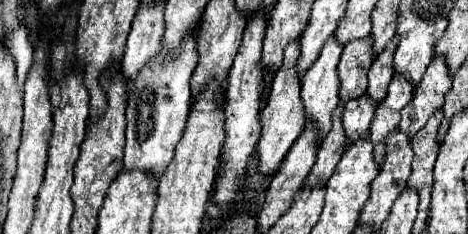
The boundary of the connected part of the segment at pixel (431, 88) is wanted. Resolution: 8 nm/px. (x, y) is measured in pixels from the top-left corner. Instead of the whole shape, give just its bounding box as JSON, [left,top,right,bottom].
[400,57,452,137]

